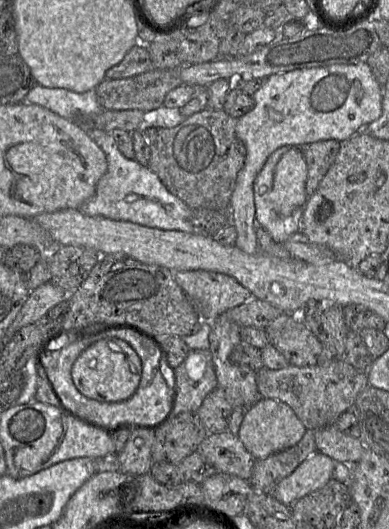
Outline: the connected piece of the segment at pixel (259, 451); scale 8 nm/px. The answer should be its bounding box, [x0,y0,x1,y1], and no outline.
[237,398,305,460]

